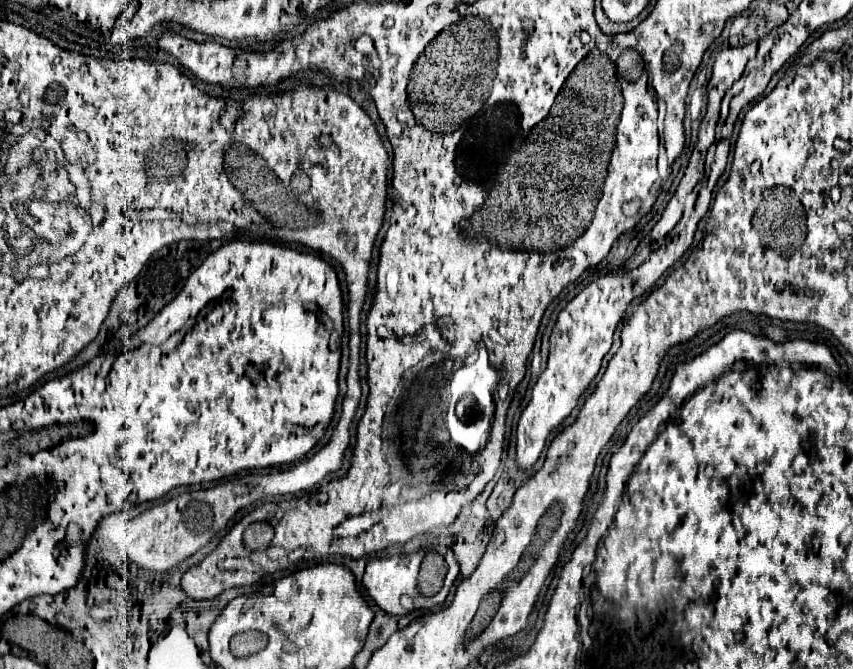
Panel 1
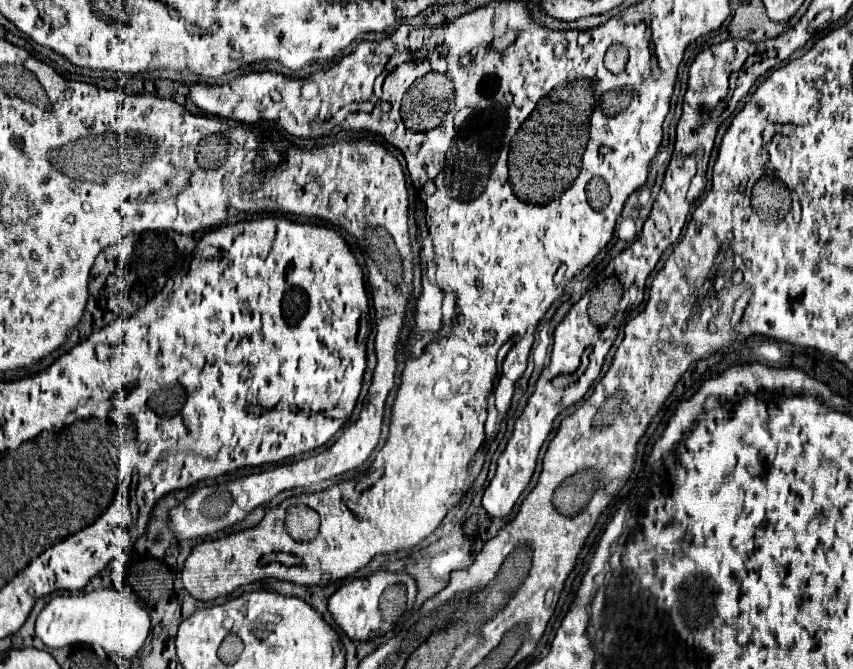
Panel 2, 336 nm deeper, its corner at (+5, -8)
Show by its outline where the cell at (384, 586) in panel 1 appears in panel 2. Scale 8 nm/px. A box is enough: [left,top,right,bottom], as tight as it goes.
[329,572,413,640]

